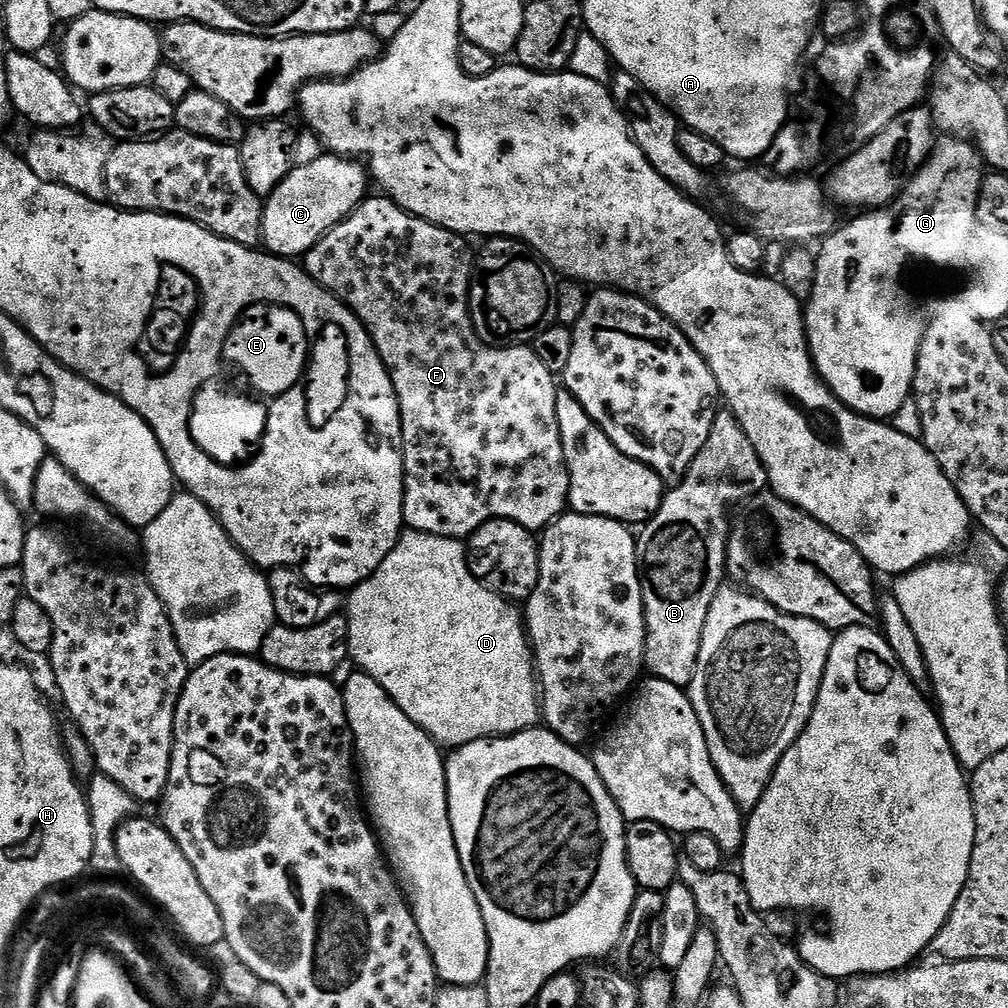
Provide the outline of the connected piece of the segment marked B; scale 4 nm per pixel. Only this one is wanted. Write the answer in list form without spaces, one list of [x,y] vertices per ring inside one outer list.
[[[730,410],[717,411],[706,446],[702,446],[684,479],[665,491],[659,512],[638,532],[636,554],[644,603],[644,666],[655,679],[683,689],[691,685],[698,666],[702,630],[706,626],[708,611],[726,580],[730,531],[728,507],[736,503],[739,505],[768,487],[768,471],[762,458],[758,458],[758,450],[754,450],[754,442],[746,438],[746,430],[742,430],[736,415]]]

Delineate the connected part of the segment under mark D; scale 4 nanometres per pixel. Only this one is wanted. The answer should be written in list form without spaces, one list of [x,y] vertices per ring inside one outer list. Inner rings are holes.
[[[411,530],[405,531],[401,535],[400,541],[394,546],[394,550],[390,550],[390,554],[386,554],[386,558],[382,562],[382,566],[378,566],[378,570],[369,574],[365,580],[360,584],[355,585],[351,589],[352,592],[346,596],[346,615],[348,617],[348,654],[351,663],[356,663],[355,667],[359,671],[370,674],[370,678],[374,678],[374,682],[378,682],[378,686],[382,686],[382,690],[386,690],[386,694],[390,694],[390,698],[396,703],[398,707],[404,711],[406,718],[410,718],[410,722],[414,722],[423,732],[428,733],[437,744],[441,746],[447,746],[449,749],[455,750],[461,748],[463,744],[469,744],[475,740],[487,740],[489,738],[495,738],[498,736],[513,736],[516,732],[524,732],[527,728],[537,727],[542,720],[542,693],[538,687],[538,677],[534,667],[534,657],[532,654],[532,645],[528,643],[528,633],[526,631],[526,625],[521,612],[521,609],[517,607],[513,601],[504,599],[499,593],[494,592],[484,582],[478,580],[471,570],[468,568],[469,553],[466,551],[465,545],[459,540],[451,540],[450,538],[442,538],[441,536],[435,536],[434,534],[426,534],[425,532],[414,532]]]

